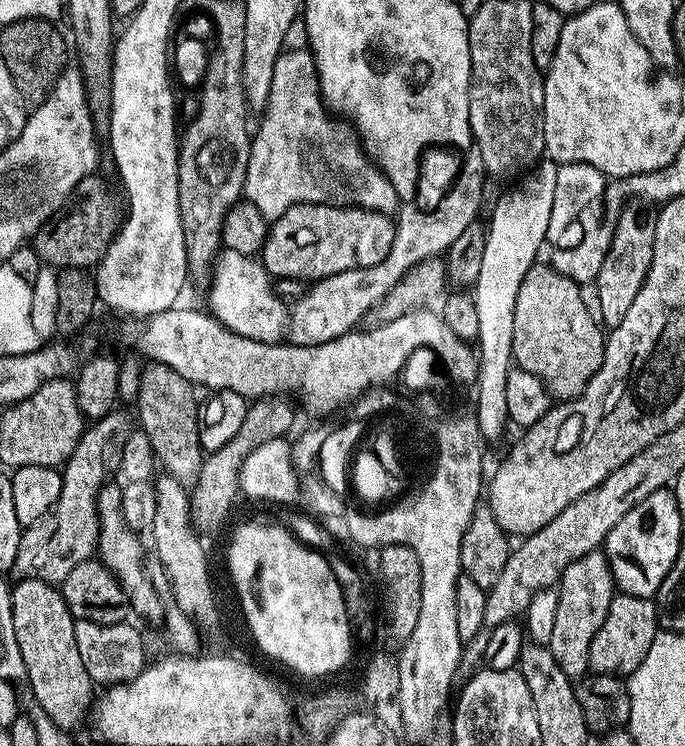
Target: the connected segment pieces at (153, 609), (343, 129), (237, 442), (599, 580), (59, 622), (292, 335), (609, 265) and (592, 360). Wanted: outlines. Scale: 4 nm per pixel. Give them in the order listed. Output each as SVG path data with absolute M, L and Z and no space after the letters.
M105 487L100 493L98 501L98 511L100 513L100 537L96 539L95 555L118 578L122 590L126 590L129 609L136 612L144 620L156 624L165 619L166 607L164 600L160 597L160 592L156 589L156 584L152 581L152 576L148 573L148 568L144 565L144 548L140 545L141 538L134 531L131 524L122 522L122 501L121 489Z
M307 47L281 52L274 66L274 78L270 82L270 94L262 115L264 117L260 120L260 129L257 132L255 129L251 137L243 199L258 206L258 210L269 222L286 214L286 210L290 210L290 206L295 204L339 204L385 214L397 211L401 201L394 186L388 181L383 168L370 159L353 125L340 118L336 118L336 121L331 120L333 117L325 105L323 96L320 95L316 63Z
M277 394L267 398L256 398L251 401L246 410L246 418L238 429L238 434L222 446L222 450L209 452L205 455L196 483L191 485L191 518L197 529L212 528L228 512L232 499L238 496L238 481L240 479L240 463L262 442L270 442L287 437L292 423L296 420L296 412L292 409L291 399Z
M603 551L590 552L570 562L559 578L558 591L558 614L554 614L554 630L546 647L552 651L554 662L558 662L565 674L580 678L589 671L590 642L594 642L594 634L602 630L612 597L618 592Z
M24 578L19 581L21 584L11 589L12 594L12 617L14 618L14 638L18 642L18 650L22 654L22 662L24 663L24 675L26 677L26 684L29 684L32 687L32 696L36 699L36 704L40 707L39 711L43 715L50 718L50 722L54 722L54 726L63 728L65 730L73 730L84 719L89 719L90 709L94 704L94 695L92 696L92 691L94 691L94 685L90 674L86 674L86 666L82 666L82 654L78 654L78 642L74 642L74 630L76 629L76 621L72 619L70 610L66 606L64 601L64 593L59 587L55 584L48 584L45 580L38 580L35 578Z
M469 151L461 161L460 172L434 210L422 211L413 202L401 205L395 219L393 245L378 266L366 266L339 272L315 281L299 300L291 305L286 336L298 346L318 346L353 331L364 315L371 313L384 295L418 262L430 256L443 255L468 224L477 221L484 198L484 184L488 182L480 152Z
M625 206L621 210L619 220L613 234L612 244L606 254L606 262L602 262L602 270L598 270L596 284L599 301L602 305L603 327L611 330L626 318L626 310L630 310L638 290L642 290L642 282L646 282L646 274L650 270L650 262L654 258L655 215L643 212L640 208Z
M551 263L533 264L526 278L522 278L522 286L518 286L518 302L514 302L512 358L515 367L537 376L547 388L549 397L567 402L580 396L582 390L586 390L590 378L598 374L602 366L605 343L605 329L590 318L589 311L581 301L579 285L570 278L566 278L566 274L558 274L558 270L554 270Z

